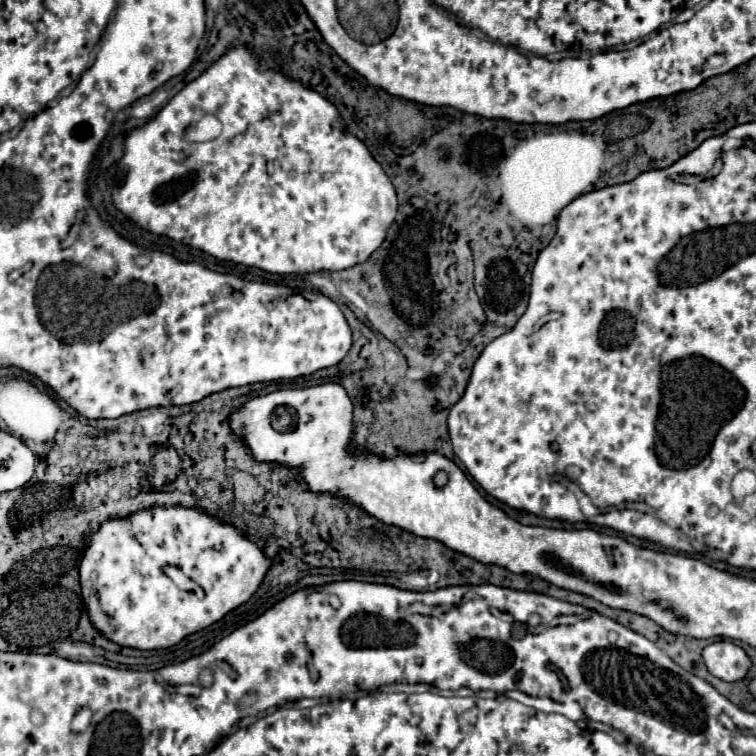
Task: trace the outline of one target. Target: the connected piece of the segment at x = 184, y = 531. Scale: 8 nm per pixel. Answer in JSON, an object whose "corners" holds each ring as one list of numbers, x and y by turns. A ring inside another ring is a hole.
{"corners":[[151,508,145,512,145,516,131,518,125,524,127,530,119,530,119,520,109,520,95,534,91,534,91,544,87,546,79,566,83,600,85,604,97,602,101,614,107,614,105,622,109,626,109,636,105,638,119,646,141,650,171,648,171,644,181,642,187,634,191,634,191,630,203,630,221,620,233,608,247,602,271,566,271,560,261,550,257,550,257,546,247,540,235,526,211,518,209,514,195,508],[167,566,187,570,187,576,193,582,199,582,199,586,205,590,205,598,199,600,195,592,179,590,175,582,165,574],[149,602,167,602,167,620,163,618,165,614,161,610,151,610]]}

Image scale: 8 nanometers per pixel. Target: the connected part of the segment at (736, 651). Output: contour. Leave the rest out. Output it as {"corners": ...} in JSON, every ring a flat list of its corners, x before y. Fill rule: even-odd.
{"corners":[[719,640,709,644,703,656,709,672,726,682,745,679,751,668,751,658,747,656,747,652,731,640]]}

